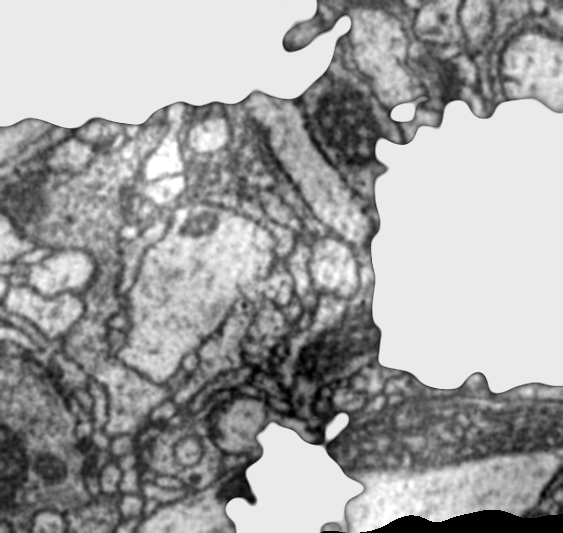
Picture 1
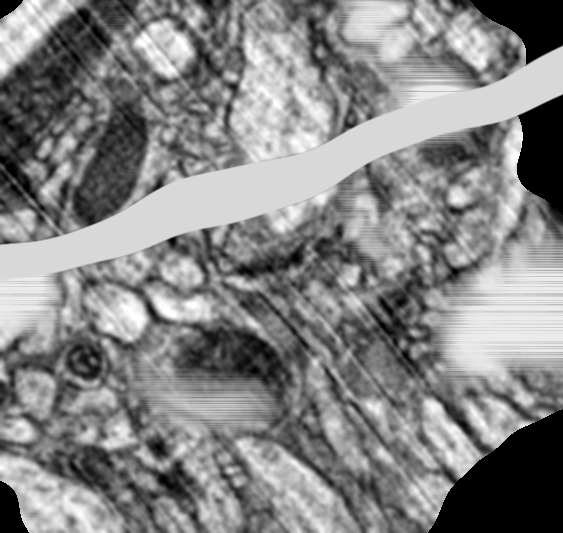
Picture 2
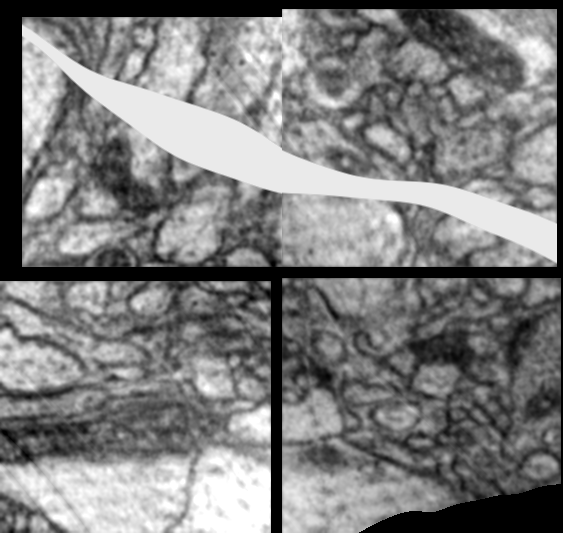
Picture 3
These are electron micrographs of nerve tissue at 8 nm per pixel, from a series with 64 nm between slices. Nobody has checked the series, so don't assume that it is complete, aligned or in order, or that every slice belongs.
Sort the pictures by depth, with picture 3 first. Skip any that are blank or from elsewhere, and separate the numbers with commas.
3, 1, 2

